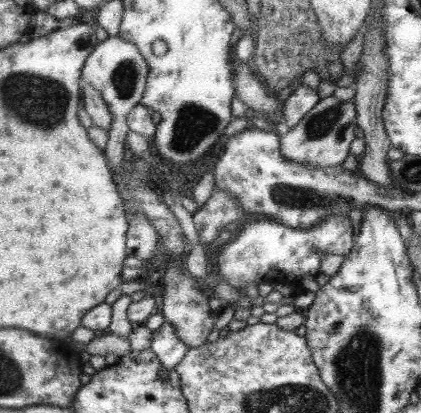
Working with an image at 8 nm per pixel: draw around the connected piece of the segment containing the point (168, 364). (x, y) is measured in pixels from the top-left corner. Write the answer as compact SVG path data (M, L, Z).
M167 321L153 332L150 349L159 358L162 369L173 370L183 360L189 348L179 340Z

